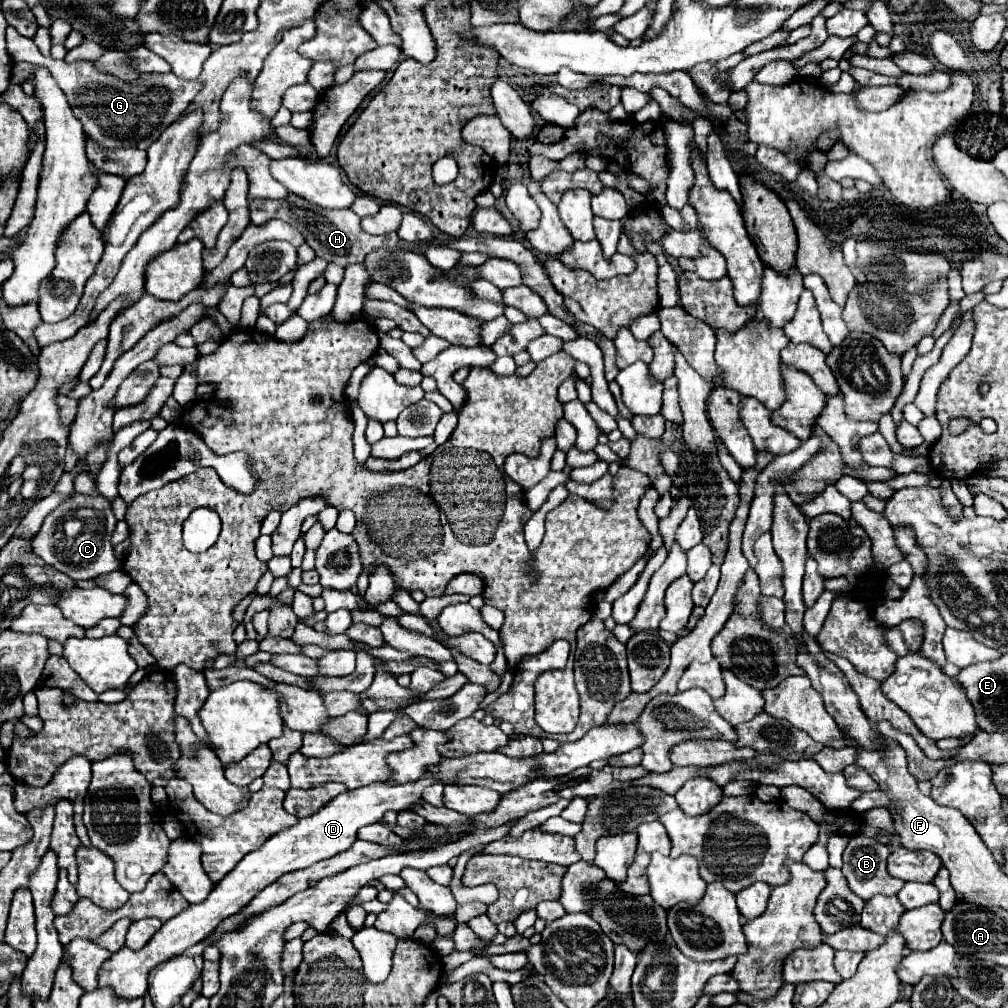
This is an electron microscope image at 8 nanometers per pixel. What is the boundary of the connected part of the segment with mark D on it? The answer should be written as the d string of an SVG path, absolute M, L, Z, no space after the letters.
M423 776L415 782L397 784L397 786L391 786L387 782L375 782L371 786L339 794L313 816L301 818L293 828L289 828L287 832L281 832L279 836L273 836L271 840L263 844L263 848L259 848L257 852L251 852L251 856L245 856L231 874L227 874L219 884L215 884L215 888L203 902L189 904L187 910L183 910L181 914L165 922L159 928L159 932L155 932L155 936L141 950L131 950L125 946L117 954L111 954L111 958L99 970L99 978L97 978L99 988L107 986L115 992L115 996L121 996L125 1000L143 996L147 992L147 976L157 964L167 962L173 956L179 956L187 948L195 946L199 940L207 938L221 924L221 920L243 910L247 902L251 902L265 886L279 880L279 876L309 868L311 864L323 858L343 852L355 842L355 834L359 828L379 822L387 810L395 810L395 812L409 810L411 806L419 802L423 788L435 782L437 780L433 776Z

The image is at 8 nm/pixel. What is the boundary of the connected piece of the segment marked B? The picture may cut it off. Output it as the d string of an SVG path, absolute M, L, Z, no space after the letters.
M853 836L843 852L843 876L849 888L869 900L877 894L895 896L903 888L903 880L889 876L887 872L889 848L875 838Z

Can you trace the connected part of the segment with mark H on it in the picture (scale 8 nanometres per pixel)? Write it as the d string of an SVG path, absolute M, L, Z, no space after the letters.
M295 196L289 200L251 200L249 210L251 210L253 224L263 224L271 218L281 218L281 220L293 224L305 236L305 242L315 250L317 258L323 258L323 260L339 264L339 266L359 264L365 260L367 252L375 250L375 248L399 248L397 232L389 232L383 236L365 234L359 228L359 216L355 216L355 212L319 208L317 204L309 204L307 200L303 200L301 196Z

